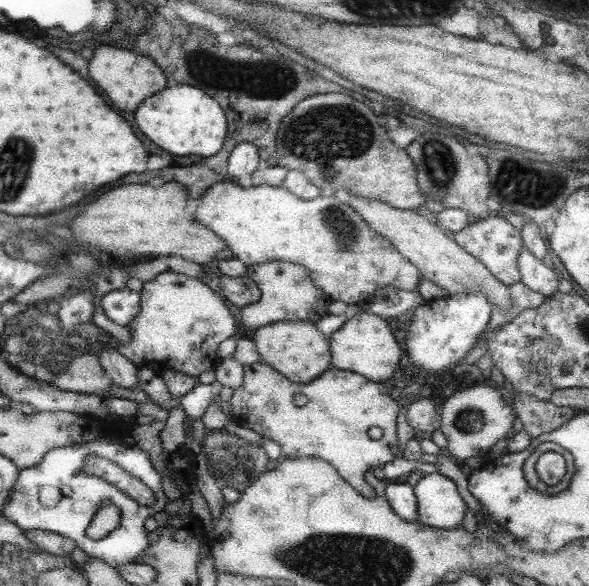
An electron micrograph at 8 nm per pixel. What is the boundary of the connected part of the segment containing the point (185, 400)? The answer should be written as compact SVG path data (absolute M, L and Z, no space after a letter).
M213 379L209 384L198 384L194 386L192 391L186 393L184 397L176 400L176 406L182 407L184 413L188 414L190 423L193 423L195 419L198 419L204 415L206 407L212 403L216 395L220 395L223 386L221 380Z

